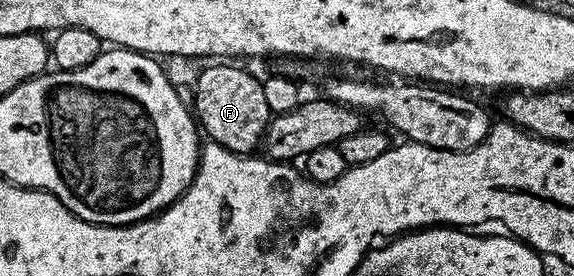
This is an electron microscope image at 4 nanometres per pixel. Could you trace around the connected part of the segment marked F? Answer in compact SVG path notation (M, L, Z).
M214 62L211 68L206 68L198 76L194 84L194 104L192 100L192 112L200 125L201 131L206 132L211 141L227 148L229 152L235 152L237 156L244 156L255 151L262 143L262 137L266 134L266 125L272 119L271 110L264 99L264 86L259 77L252 73L237 68L234 62Z

